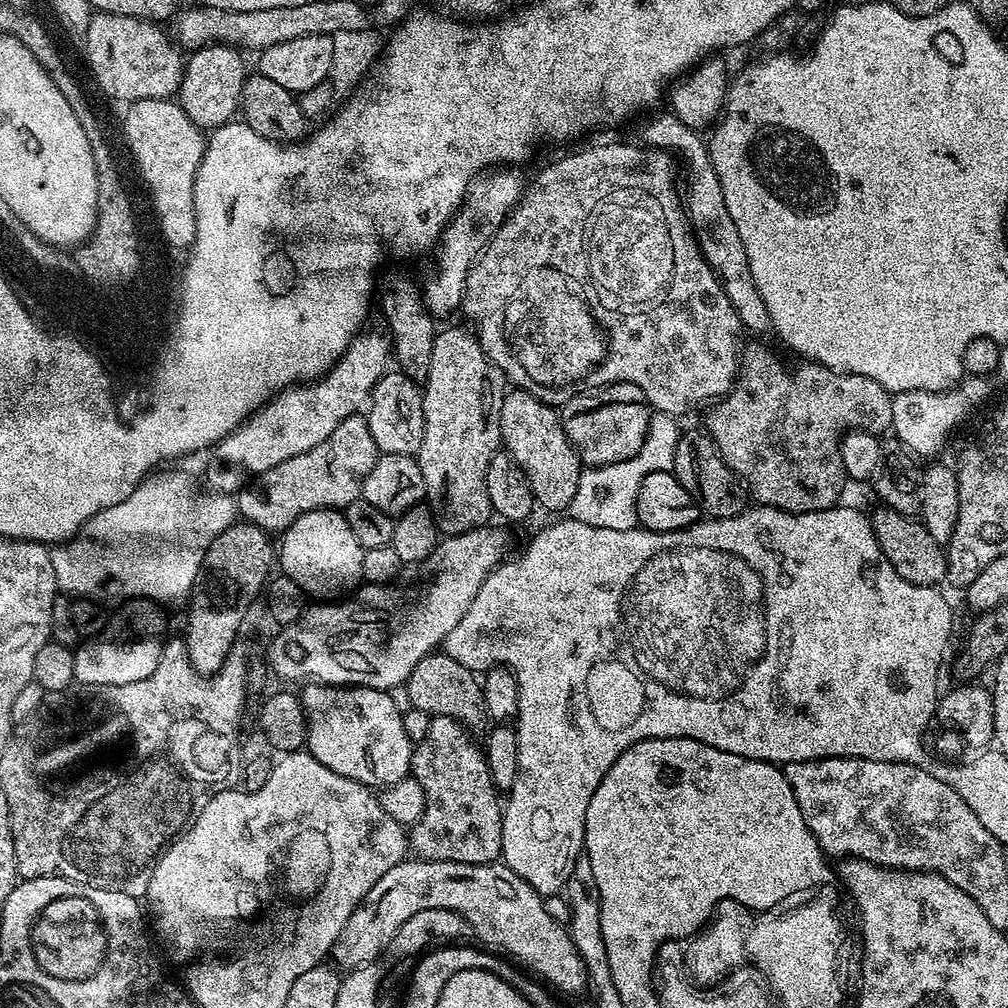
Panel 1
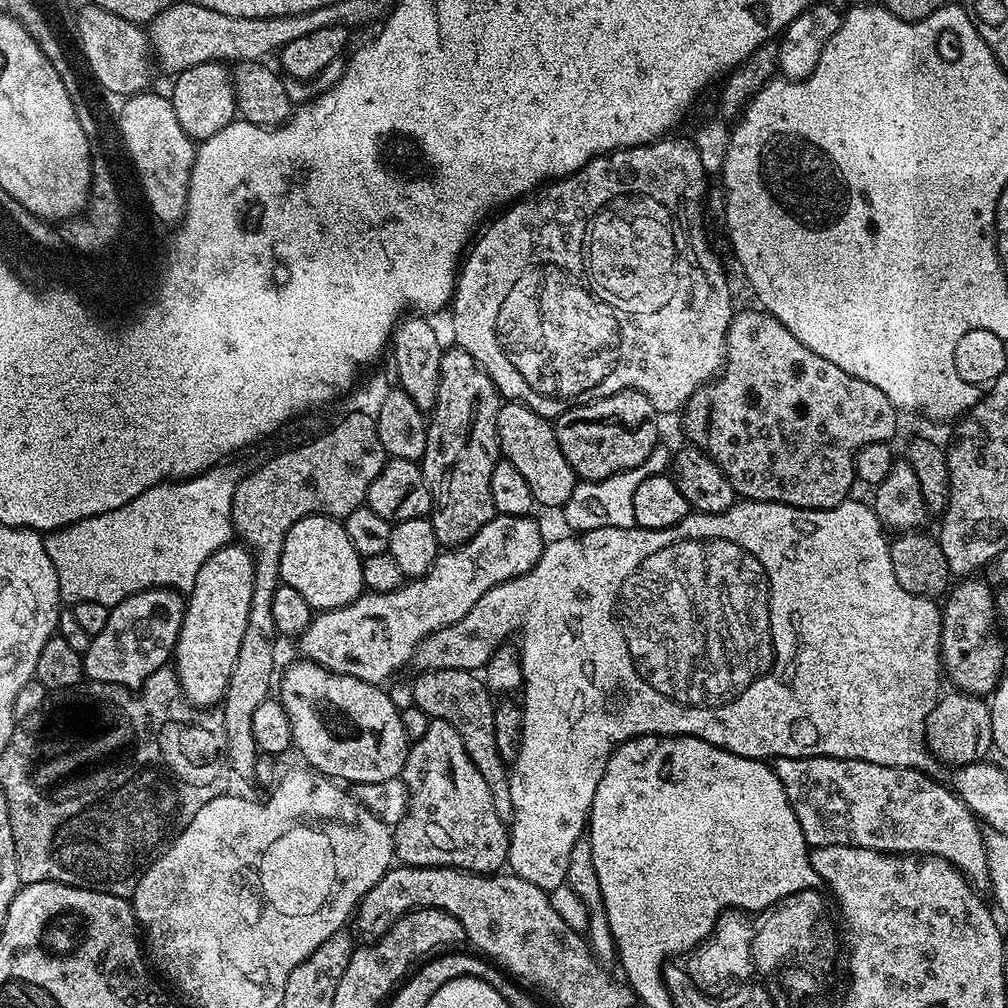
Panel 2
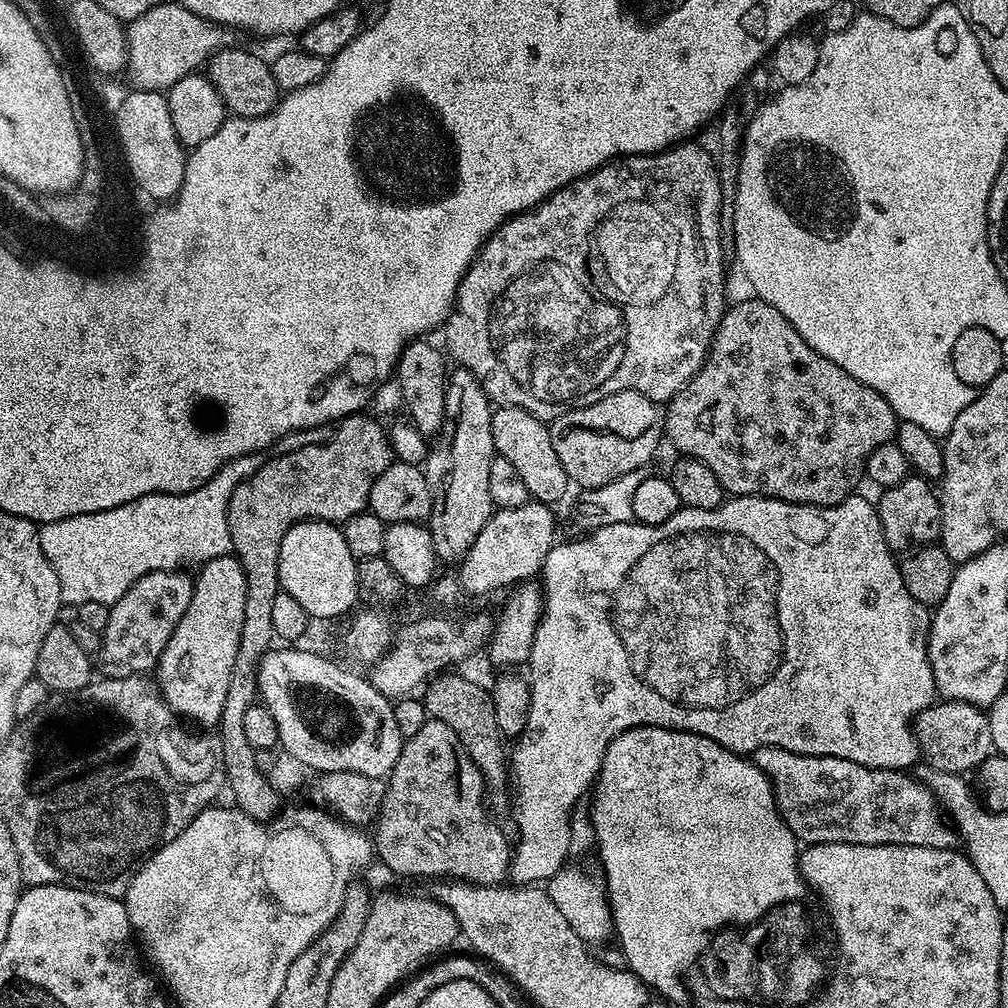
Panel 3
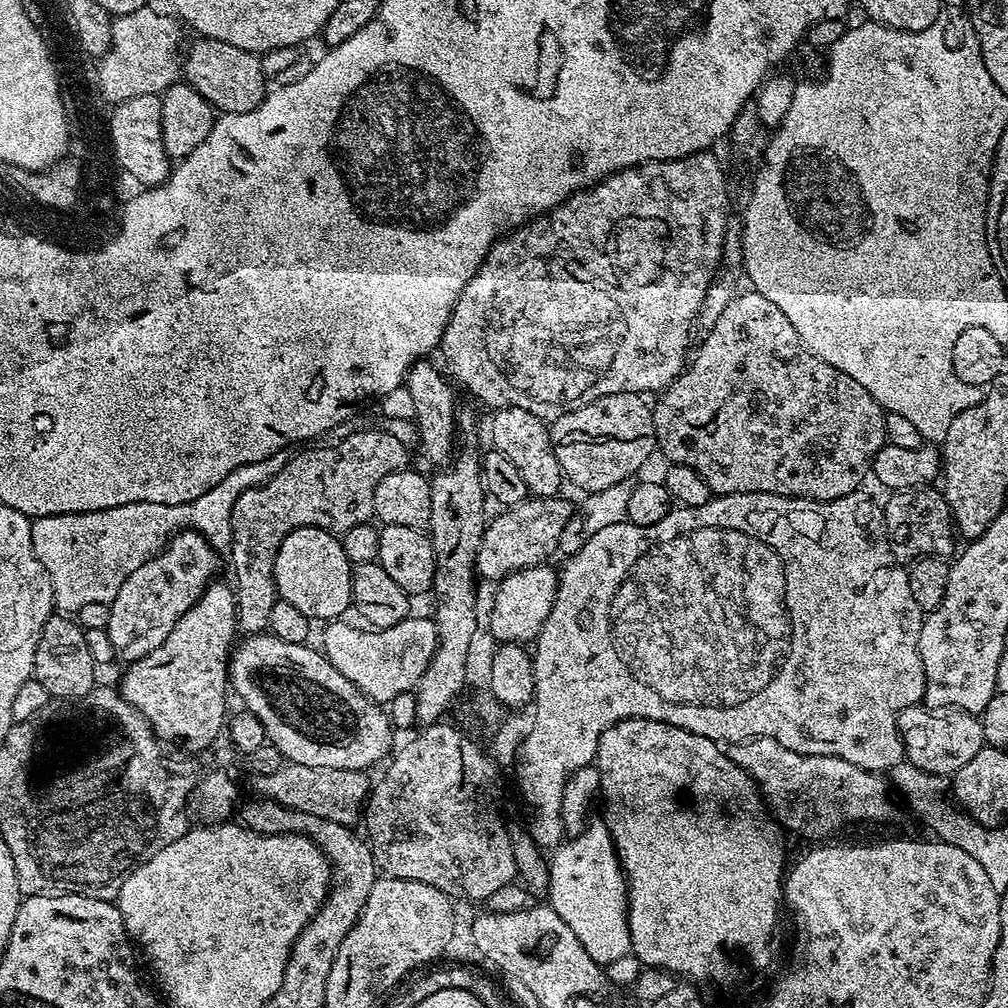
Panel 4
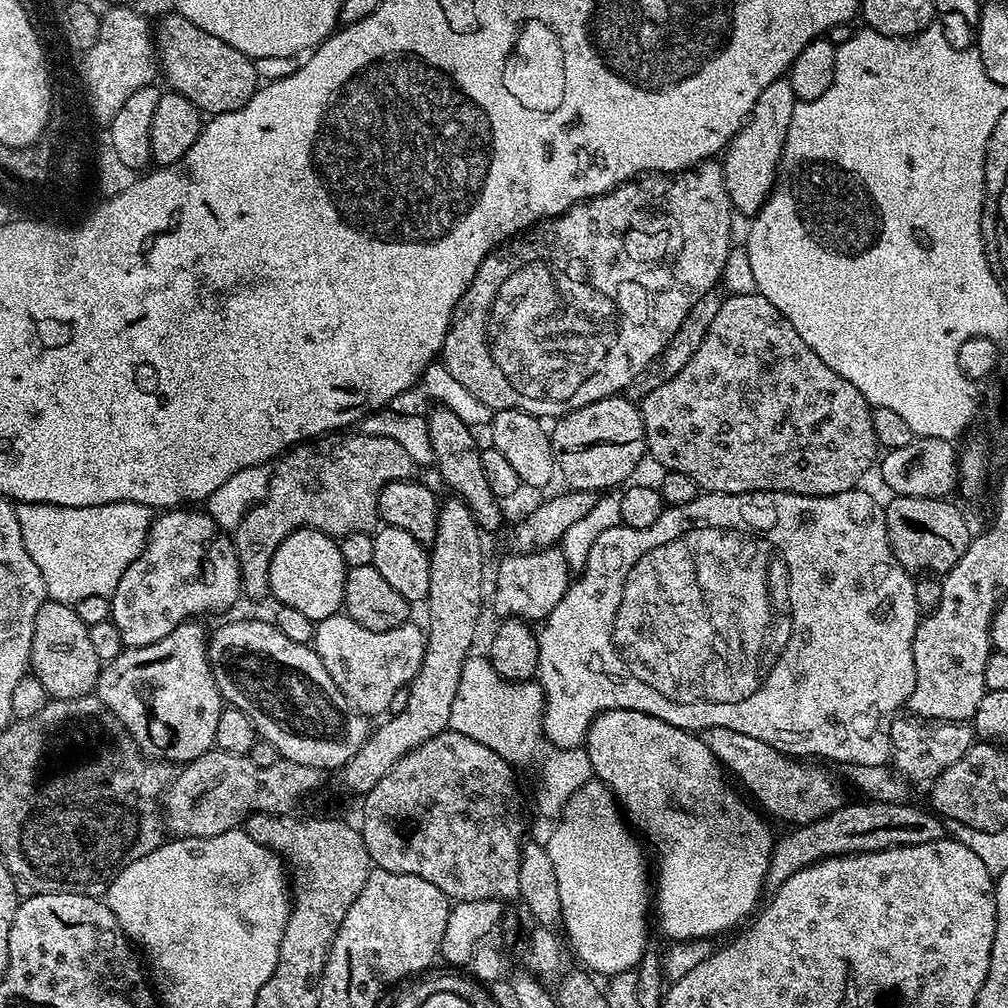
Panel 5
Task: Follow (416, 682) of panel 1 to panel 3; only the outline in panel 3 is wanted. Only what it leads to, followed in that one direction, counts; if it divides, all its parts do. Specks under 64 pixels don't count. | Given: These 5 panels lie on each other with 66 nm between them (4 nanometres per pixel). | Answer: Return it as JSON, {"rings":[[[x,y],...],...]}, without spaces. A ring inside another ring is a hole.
{"rings":[[[441,673],[425,685],[422,701],[426,713],[431,719],[444,722],[454,731],[454,734],[458,735],[458,740],[462,742],[471,761],[478,766],[479,772],[483,775],[488,816],[498,826],[502,838],[506,838],[506,842],[510,846],[514,846],[519,842],[520,835],[515,809],[512,807],[510,760],[507,747],[504,748],[506,738],[498,730],[498,724],[495,721],[491,693],[470,679],[454,673]]]}

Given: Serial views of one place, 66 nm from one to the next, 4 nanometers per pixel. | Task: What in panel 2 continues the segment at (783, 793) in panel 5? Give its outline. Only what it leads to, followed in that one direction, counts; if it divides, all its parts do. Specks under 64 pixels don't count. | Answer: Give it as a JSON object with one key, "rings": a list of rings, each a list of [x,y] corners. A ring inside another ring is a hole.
{"rings":[[[778,756],[775,757],[774,767],[778,774],[778,782],[782,782],[782,790],[786,792],[786,798],[790,802],[790,810],[794,810],[794,818],[798,818],[798,826],[802,826],[802,834],[806,838],[809,849],[821,848],[822,846],[854,846],[862,850],[886,852],[889,856],[937,856],[953,864],[968,879],[973,888],[984,890],[989,887],[985,833],[976,817],[972,815],[971,810],[960,801],[959,796],[952,791],[947,783],[934,780],[927,772],[920,772],[916,768],[878,766],[874,762],[839,760],[833,756],[803,756],[802,758]]]}

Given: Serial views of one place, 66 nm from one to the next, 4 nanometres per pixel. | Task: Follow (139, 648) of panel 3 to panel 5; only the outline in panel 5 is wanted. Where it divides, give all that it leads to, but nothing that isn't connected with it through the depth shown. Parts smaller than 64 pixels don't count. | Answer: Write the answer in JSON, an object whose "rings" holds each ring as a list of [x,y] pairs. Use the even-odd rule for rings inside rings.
{"rings":[[[188,506],[169,508],[153,519],[142,554],[126,566],[126,574],[122,574],[122,582],[118,582],[118,590],[114,590],[110,598],[110,618],[114,626],[118,626],[118,634],[122,634],[125,648],[141,648],[150,646],[150,642],[158,642],[158,638],[166,638],[170,630],[193,618],[200,618],[203,612],[220,612],[230,607],[241,596],[240,567],[232,536],[218,527],[207,511],[193,510]]]}

